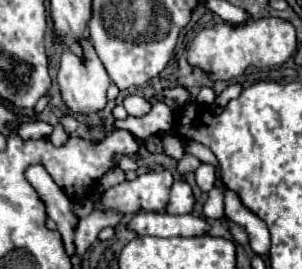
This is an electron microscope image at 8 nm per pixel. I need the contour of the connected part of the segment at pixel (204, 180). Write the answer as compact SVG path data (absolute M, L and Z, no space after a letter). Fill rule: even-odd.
M200 164L200 168L198 168L194 174L196 174L196 184L198 184L204 192L208 192L208 190L214 186L214 182L216 182L216 174L214 174L212 164Z

